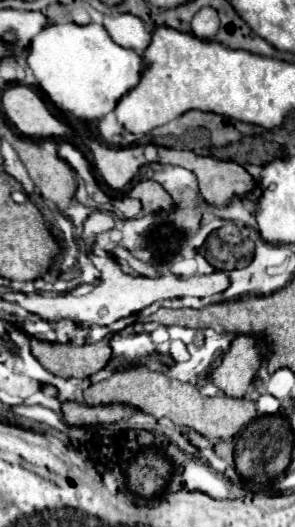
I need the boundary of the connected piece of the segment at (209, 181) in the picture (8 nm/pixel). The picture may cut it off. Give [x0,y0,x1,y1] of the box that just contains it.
[158,148,262,208]

